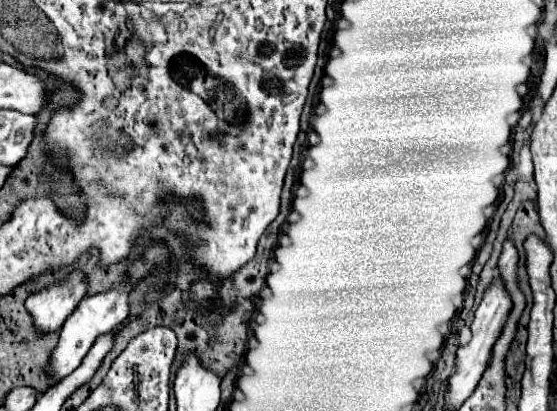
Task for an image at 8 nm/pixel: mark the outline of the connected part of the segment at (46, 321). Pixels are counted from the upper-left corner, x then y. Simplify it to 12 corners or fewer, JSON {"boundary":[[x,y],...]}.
{"boundary":[[80,273],[26,299],[38,331],[62,327],[84,297]]}

